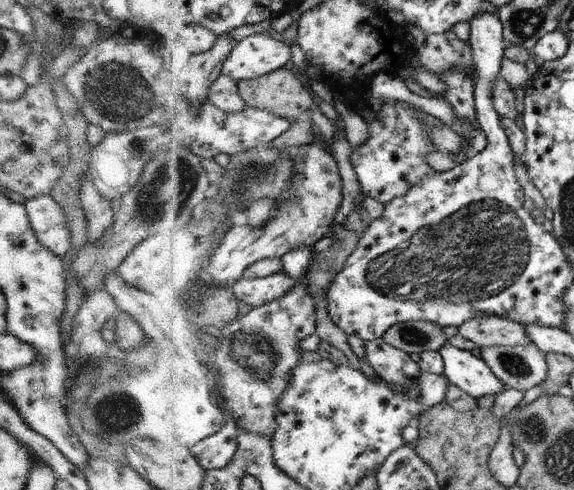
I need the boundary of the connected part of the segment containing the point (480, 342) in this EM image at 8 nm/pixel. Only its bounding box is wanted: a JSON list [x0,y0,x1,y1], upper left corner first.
[458,316,530,349]

